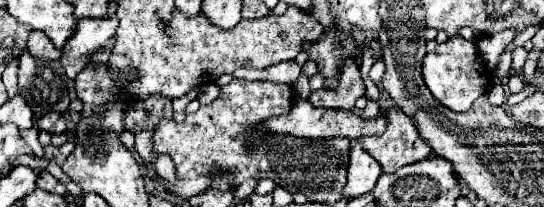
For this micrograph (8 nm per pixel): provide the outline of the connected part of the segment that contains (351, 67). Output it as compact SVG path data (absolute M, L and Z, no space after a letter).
M347 62L343 68L343 76L335 90L315 90L309 100L315 108L343 108L353 110L355 100L365 94L365 82L361 78L359 68L353 62Z

